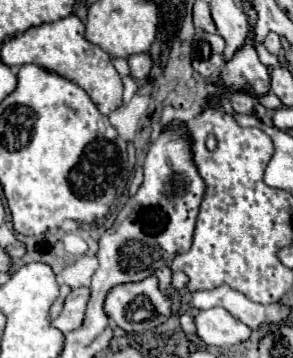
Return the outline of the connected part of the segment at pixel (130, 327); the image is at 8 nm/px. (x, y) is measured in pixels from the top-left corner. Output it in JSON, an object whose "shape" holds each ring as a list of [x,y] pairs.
{"shape":[[[148,276],[142,282],[132,282],[132,284],[122,284],[112,288],[104,308],[106,308],[106,314],[126,332],[144,334],[144,332],[156,330],[160,324],[168,320],[168,316],[172,314],[172,298],[160,290],[156,276]]]}

